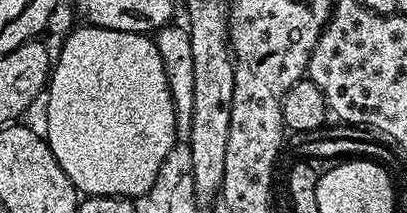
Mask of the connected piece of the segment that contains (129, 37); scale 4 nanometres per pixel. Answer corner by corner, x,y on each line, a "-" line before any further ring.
83,23
80,29
75,29
67,37
67,42
63,45
63,50
60,53
57,53
57,56
53,61
53,68
51,70
51,76
49,78
49,84
45,90
45,101
47,97
47,133
45,132
45,143
51,149
51,156
54,157
55,161
61,167
61,171
65,171
68,181
75,186
76,190
80,194
90,195
92,197
118,197
120,195
135,195
131,193
143,193
151,184
155,181
155,176
159,173
159,168
163,165
163,160
171,153
171,148
175,145
175,137
177,137
177,130
175,126
175,107
173,95
170,93
169,81
166,79
167,71
166,67
163,65
162,55
159,54
159,49
156,45
156,42
152,40
148,34
145,33
130,33
129,31
117,30
110,27
104,27
99,23

